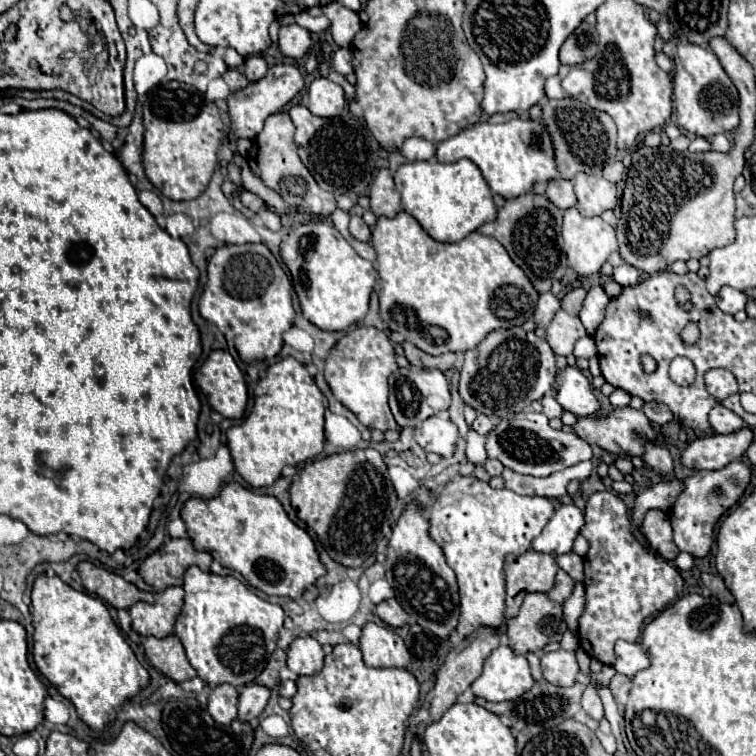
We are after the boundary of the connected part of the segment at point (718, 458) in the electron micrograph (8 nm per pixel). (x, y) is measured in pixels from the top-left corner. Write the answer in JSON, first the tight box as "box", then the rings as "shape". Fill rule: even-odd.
{"box":[681,427,753,469],"shape":[[[745,427],[729,435],[709,435],[689,443],[681,451],[681,463],[689,469],[723,469],[731,461],[739,461],[753,441],[753,433]]]}

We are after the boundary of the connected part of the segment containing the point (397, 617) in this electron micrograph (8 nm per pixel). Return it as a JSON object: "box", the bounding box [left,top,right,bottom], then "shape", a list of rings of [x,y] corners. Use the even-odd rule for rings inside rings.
{"box":[375,599,407,627],"shape":[[[387,599],[375,607],[375,613],[379,619],[391,627],[401,627],[407,623],[407,613],[403,613],[403,607],[395,599]]]}

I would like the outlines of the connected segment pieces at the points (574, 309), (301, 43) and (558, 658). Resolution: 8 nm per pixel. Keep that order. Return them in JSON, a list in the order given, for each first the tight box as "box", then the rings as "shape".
[{"box":[561,289,587,315],"shape":[[[573,289],[573,291],[569,291],[569,293],[561,299],[561,307],[563,307],[567,313],[577,315],[577,313],[581,311],[581,305],[583,305],[585,297],[587,297],[587,291],[585,291],[585,289]]]},{"box":[279,23,313,59],"shape":[[[297,23],[279,29],[279,51],[285,57],[291,57],[291,59],[305,57],[311,43],[313,43],[311,33],[307,29],[299,27]]]},{"box":[541,649,579,687],"shape":[[[563,649],[543,653],[541,655],[541,669],[543,669],[543,677],[551,685],[559,685],[559,687],[571,687],[575,683],[577,673],[579,673],[575,653],[569,653]]]}]

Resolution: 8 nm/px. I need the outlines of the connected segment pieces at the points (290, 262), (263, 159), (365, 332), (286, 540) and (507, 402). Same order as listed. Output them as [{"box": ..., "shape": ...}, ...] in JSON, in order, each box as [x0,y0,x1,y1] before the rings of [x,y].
[{"box":[281,223,377,331],"shape":[[[327,223],[299,225],[281,243],[281,257],[291,271],[303,315],[321,331],[345,331],[365,319],[377,271],[371,261],[353,251],[335,227]]]},{"box":[247,111,337,217],"shape":[[[285,111],[269,115],[263,131],[255,137],[255,145],[249,149],[249,155],[247,155],[249,167],[259,179],[263,179],[263,183],[267,187],[275,189],[293,209],[327,217],[337,209],[335,195],[329,191],[323,191],[315,183],[315,179],[307,171],[307,167],[301,163],[297,149],[295,149],[295,141],[293,141],[293,129],[295,127],[291,123],[291,117]]]},{"box":[325,327,397,431],"shape":[[[357,327],[345,333],[335,349],[331,349],[325,363],[325,379],[335,395],[355,417],[369,429],[389,431],[397,429],[397,423],[387,405],[387,377],[397,369],[395,353],[389,337],[375,327]]]},{"box":[183,483,325,599],"shape":[[[227,483],[217,497],[191,497],[183,509],[187,535],[197,551],[207,551],[223,567],[239,571],[249,585],[267,595],[297,599],[313,585],[325,569],[307,531],[297,527],[281,503],[263,493],[255,493],[241,483]]]},{"box":[459,327,555,417],"shape":[[[523,327],[497,329],[489,333],[475,349],[465,351],[465,361],[461,369],[459,381],[459,397],[463,403],[471,405],[479,415],[495,415],[495,417],[511,417],[523,409],[527,409],[533,401],[539,401],[553,385],[555,385],[555,353],[551,351],[545,339],[539,339],[533,331],[525,331]]]}]

